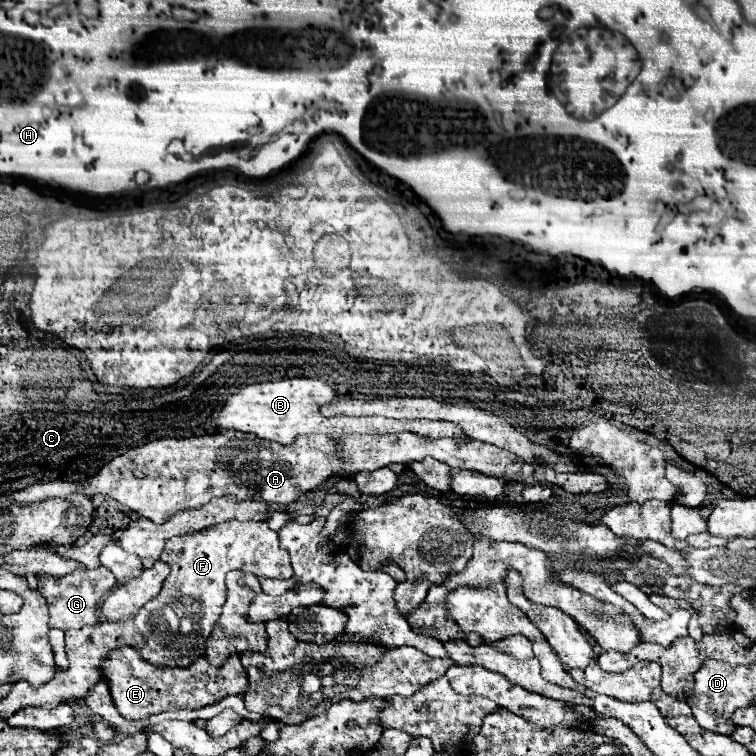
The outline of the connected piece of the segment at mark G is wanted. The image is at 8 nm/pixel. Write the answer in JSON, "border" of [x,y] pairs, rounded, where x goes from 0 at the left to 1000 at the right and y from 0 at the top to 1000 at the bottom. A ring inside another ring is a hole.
{"border":[[[140,750],[101,753],[98,758],[90,758],[85,763],[53,761],[50,774],[53,774],[53,787],[61,792],[66,806],[66,829],[90,835],[90,832],[106,832],[111,827],[124,827],[132,821],[130,800],[138,792],[138,787],[153,774],[153,763]]]}

